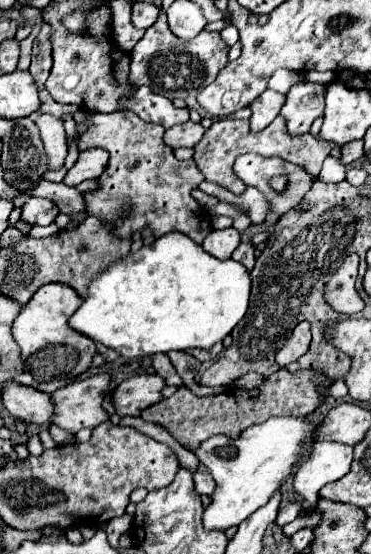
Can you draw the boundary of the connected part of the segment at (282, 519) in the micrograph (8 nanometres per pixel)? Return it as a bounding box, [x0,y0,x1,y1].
[276,501,302,527]

